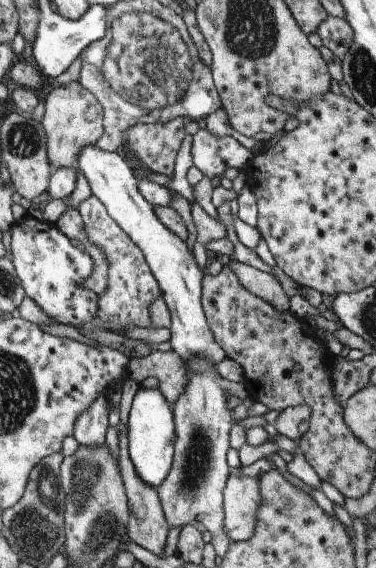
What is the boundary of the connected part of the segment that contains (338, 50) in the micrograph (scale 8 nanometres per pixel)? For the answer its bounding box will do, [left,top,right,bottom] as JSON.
[317,16,354,59]

